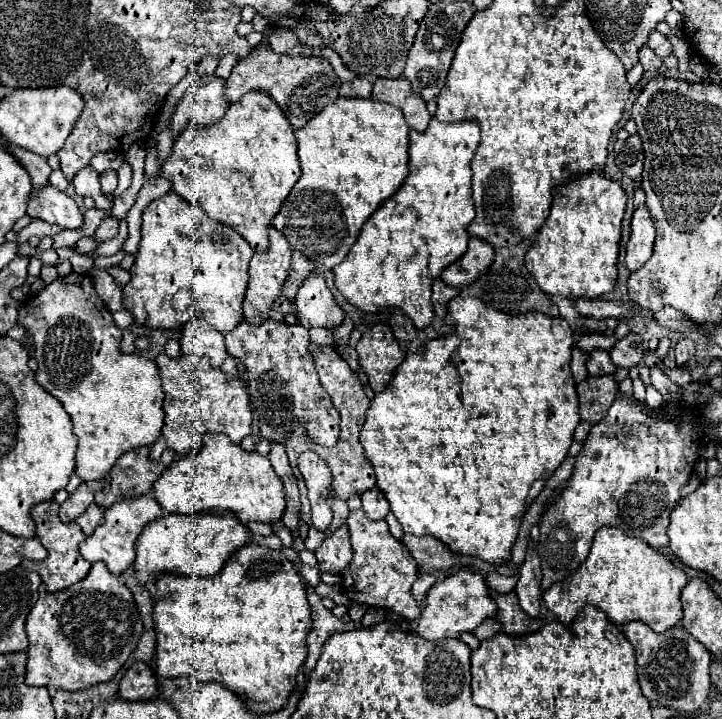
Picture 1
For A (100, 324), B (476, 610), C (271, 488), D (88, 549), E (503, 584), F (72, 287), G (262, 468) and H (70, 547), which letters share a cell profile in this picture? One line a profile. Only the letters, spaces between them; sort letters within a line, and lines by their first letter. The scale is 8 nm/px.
A F
B
C G
D
E
H

